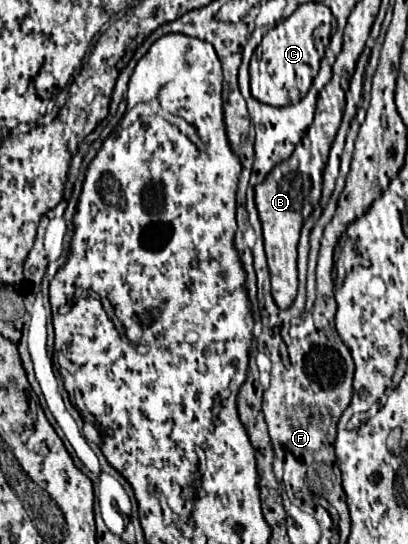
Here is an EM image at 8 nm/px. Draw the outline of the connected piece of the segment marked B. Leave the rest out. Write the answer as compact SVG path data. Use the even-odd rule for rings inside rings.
M330 81L319 93L313 126L309 127L302 143L296 146L293 156L277 164L277 168L273 168L273 172L269 172L269 176L255 188L255 204L263 224L264 250L269 262L270 280L273 286L271 294L279 308L289 308L297 296L299 232L321 198L323 168L327 164L329 148L333 144L337 128L340 127L344 107L345 91L341 86ZM299 174L301 174L301 182L299 182Z

